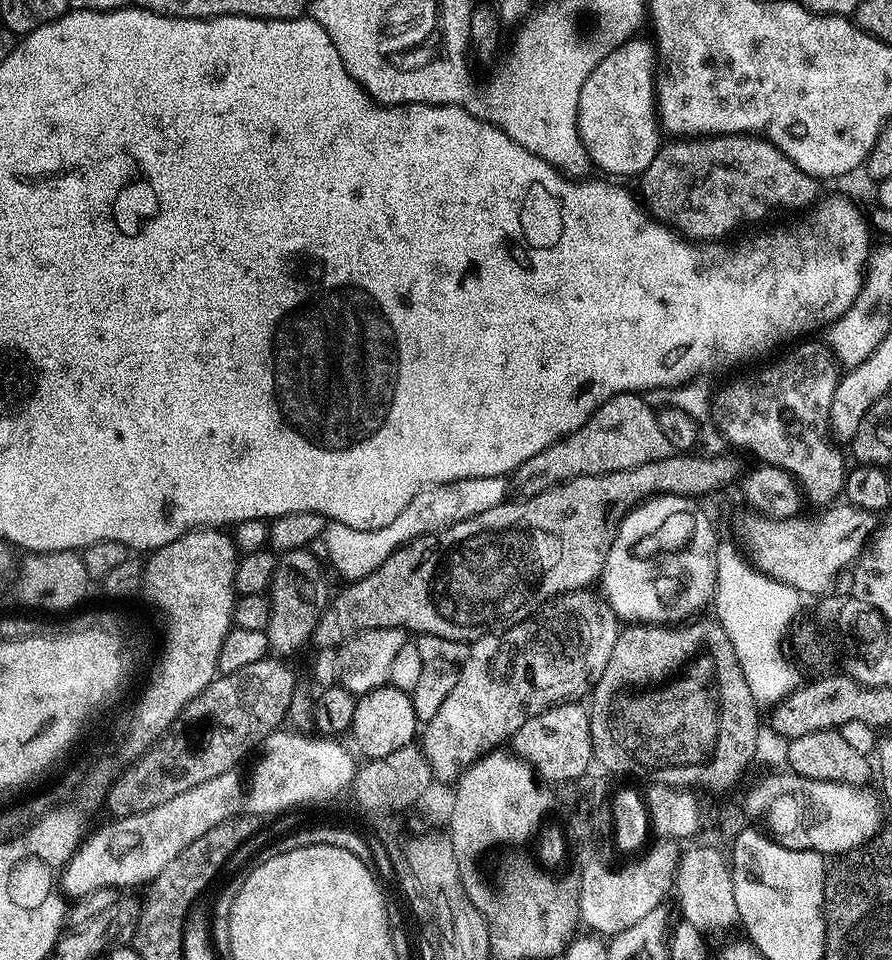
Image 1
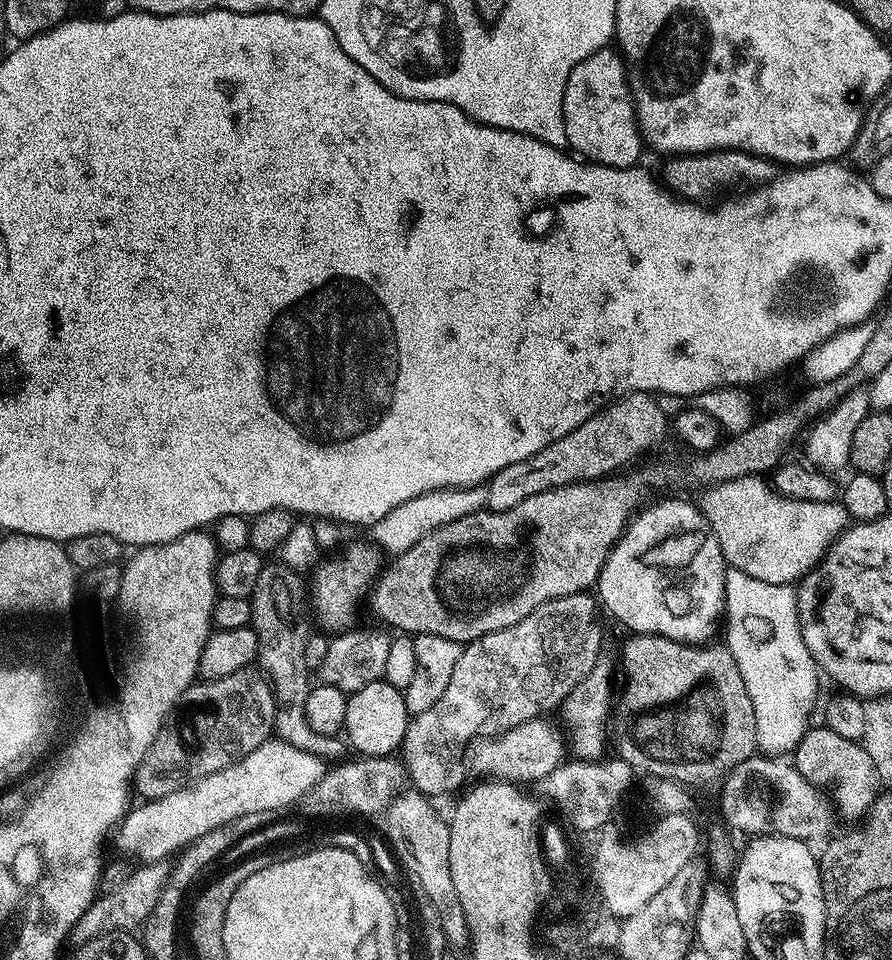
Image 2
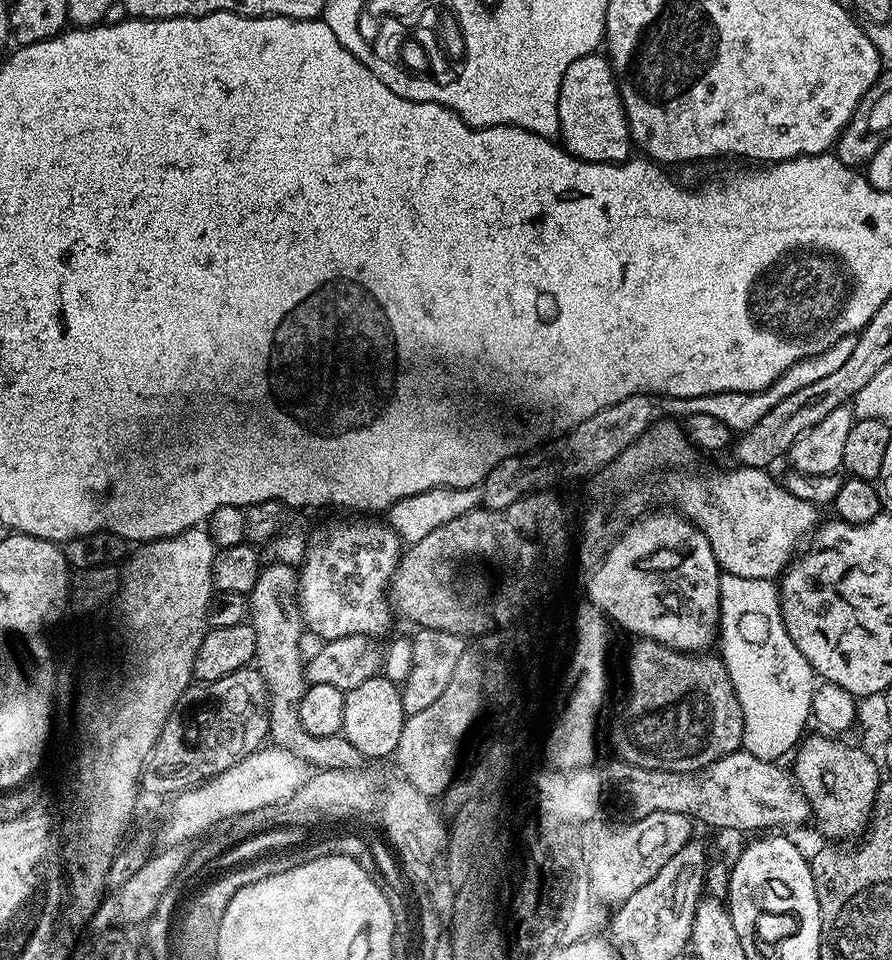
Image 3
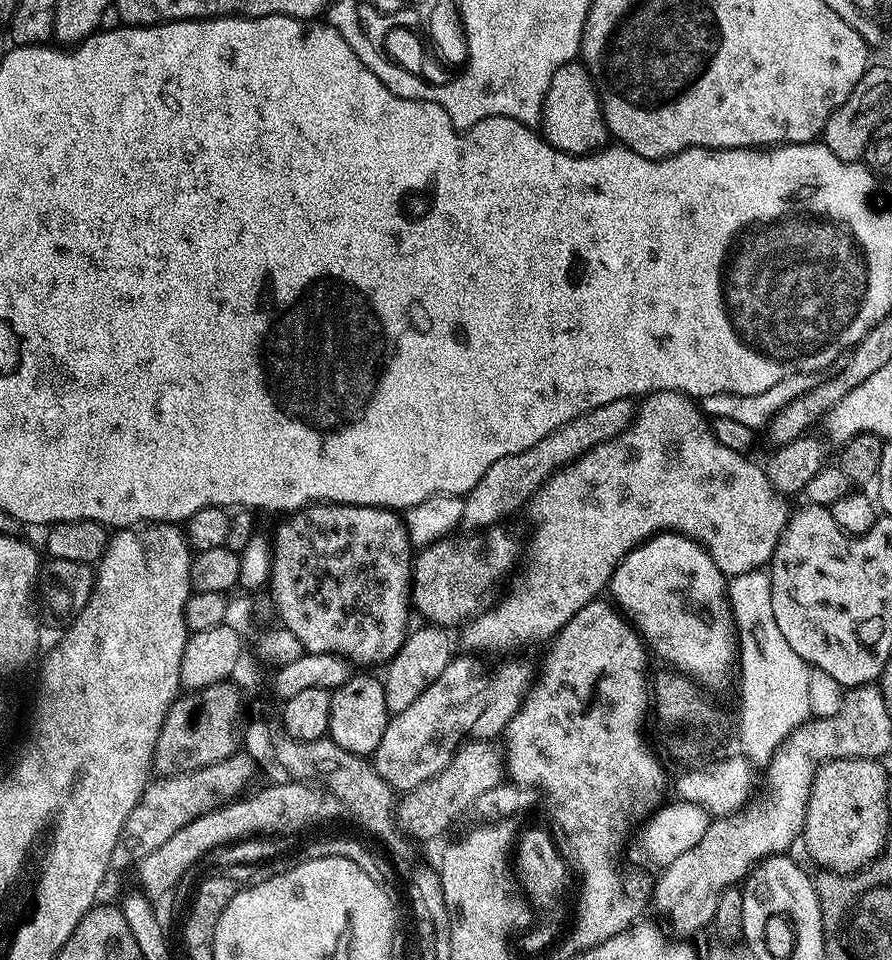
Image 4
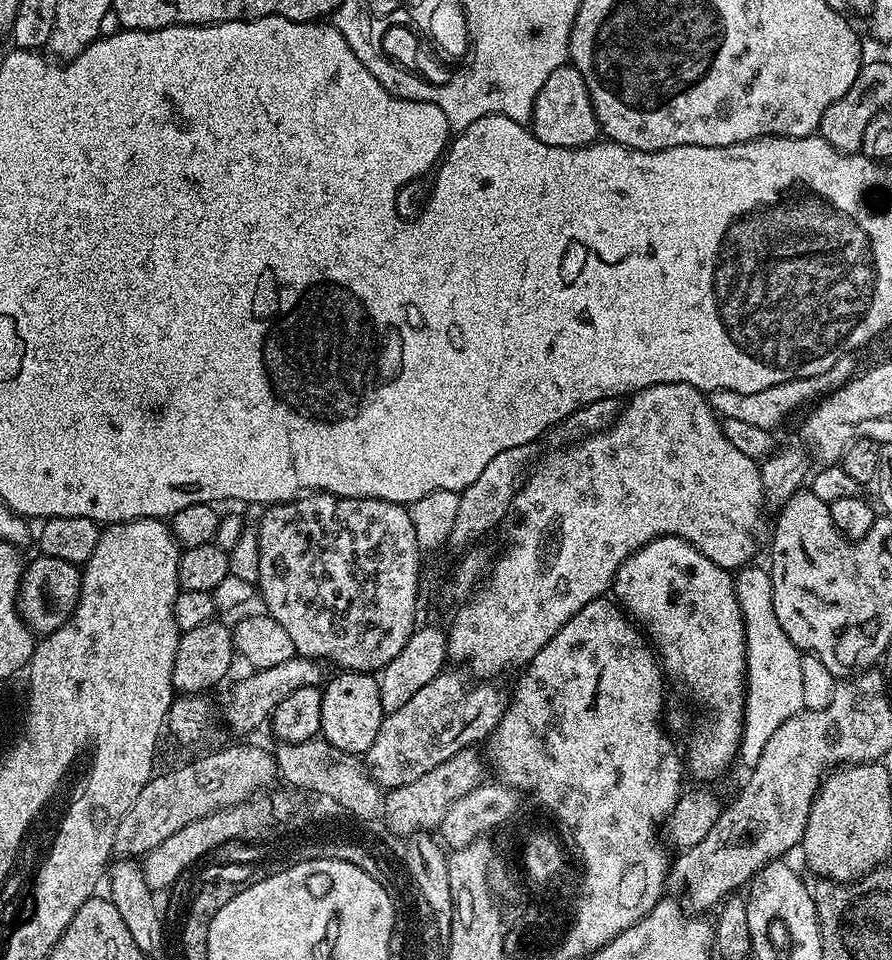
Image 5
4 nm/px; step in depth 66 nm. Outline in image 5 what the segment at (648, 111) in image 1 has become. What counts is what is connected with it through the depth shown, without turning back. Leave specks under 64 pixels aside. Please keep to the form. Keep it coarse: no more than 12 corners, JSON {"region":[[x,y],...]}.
{"region":[[571,63],[538,90],[530,131],[546,146],[585,148],[601,131]]}

